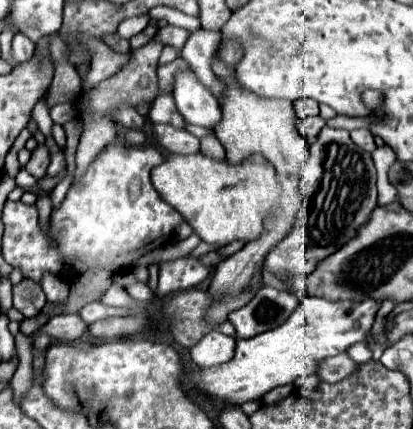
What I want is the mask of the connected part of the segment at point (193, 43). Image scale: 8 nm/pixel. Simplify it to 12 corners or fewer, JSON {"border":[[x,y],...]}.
{"border":[[196,29],[180,57],[220,97],[222,83],[212,71],[220,31]]}

